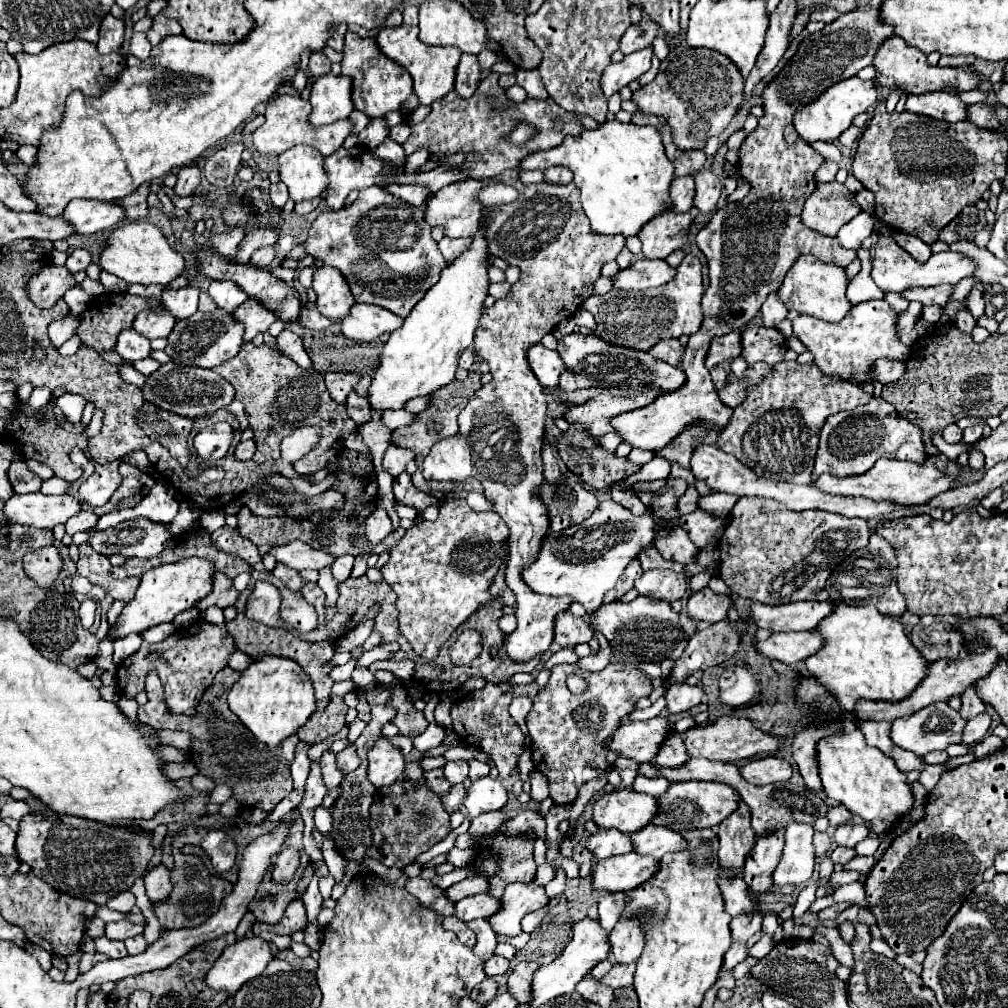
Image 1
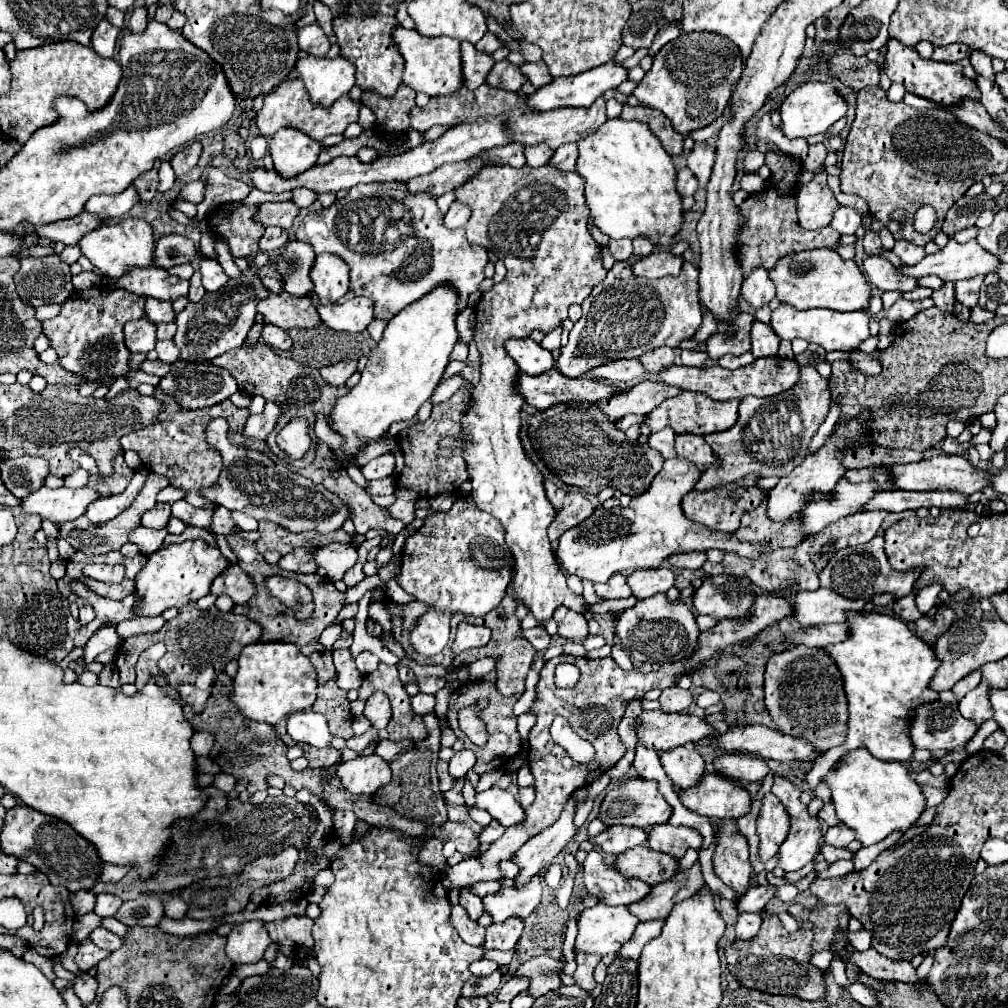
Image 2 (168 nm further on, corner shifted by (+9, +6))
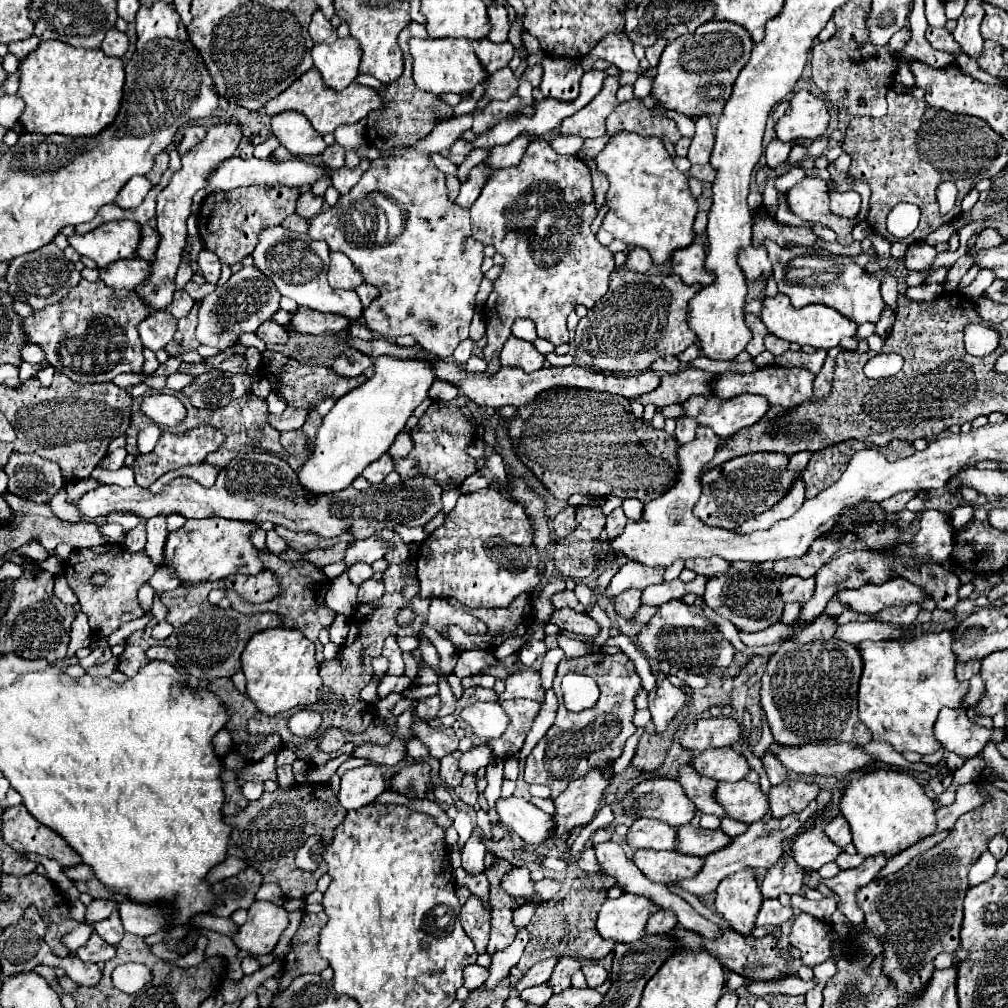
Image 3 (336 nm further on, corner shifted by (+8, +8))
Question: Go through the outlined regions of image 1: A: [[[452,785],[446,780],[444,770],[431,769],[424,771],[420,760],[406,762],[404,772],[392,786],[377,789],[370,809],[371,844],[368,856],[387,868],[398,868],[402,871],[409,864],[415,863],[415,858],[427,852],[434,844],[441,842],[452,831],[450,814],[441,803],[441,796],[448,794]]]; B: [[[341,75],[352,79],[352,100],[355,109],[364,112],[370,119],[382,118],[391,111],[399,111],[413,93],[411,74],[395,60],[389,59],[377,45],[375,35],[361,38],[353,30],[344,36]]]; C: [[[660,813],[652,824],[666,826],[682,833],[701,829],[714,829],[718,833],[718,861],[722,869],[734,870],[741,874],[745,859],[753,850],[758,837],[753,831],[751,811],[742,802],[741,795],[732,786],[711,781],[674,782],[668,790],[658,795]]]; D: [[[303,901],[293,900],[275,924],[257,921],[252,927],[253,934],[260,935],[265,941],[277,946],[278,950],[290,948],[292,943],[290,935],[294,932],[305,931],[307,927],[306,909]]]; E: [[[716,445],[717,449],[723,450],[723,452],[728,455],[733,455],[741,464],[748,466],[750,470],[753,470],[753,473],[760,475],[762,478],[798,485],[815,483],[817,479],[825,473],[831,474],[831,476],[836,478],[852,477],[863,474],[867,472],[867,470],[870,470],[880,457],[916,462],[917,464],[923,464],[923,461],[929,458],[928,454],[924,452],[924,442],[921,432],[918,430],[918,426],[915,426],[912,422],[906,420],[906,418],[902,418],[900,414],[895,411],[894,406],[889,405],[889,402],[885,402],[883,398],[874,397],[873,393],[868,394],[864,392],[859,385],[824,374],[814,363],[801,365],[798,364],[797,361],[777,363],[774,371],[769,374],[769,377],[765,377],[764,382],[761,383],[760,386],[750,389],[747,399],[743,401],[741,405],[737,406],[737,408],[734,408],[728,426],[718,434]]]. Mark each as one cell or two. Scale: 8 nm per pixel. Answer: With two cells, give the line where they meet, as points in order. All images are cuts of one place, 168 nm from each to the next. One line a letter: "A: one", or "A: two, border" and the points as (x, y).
A: two, border (426, 771), (424, 773), (425, 783), (440, 796)
B: one
C: two, border (741, 800), (729, 815), (717, 829)
D: two, border (259, 934), (263, 930), (268, 930), (289, 936)
E: two, border (873, 396), (863, 404), (833, 413), (824, 422), (813, 458), (812, 482)

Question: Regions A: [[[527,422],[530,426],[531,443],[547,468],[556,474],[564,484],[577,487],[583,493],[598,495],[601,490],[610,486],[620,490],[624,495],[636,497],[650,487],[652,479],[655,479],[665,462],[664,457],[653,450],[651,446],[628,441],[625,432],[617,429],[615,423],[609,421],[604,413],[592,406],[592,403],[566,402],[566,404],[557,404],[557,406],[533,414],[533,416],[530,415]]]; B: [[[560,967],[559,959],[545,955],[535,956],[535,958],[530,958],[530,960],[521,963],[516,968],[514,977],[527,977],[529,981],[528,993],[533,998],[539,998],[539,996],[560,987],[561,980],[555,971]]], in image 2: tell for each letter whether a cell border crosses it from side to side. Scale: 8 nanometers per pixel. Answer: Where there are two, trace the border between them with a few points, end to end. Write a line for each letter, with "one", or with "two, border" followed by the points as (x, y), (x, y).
A: one
B: one

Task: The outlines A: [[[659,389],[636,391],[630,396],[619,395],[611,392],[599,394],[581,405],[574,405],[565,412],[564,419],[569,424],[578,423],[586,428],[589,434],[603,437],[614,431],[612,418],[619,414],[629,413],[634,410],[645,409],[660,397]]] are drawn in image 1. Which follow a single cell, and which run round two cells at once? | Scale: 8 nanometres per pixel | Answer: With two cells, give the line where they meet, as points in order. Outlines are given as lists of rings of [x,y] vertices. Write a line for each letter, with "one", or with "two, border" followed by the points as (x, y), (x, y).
A: one

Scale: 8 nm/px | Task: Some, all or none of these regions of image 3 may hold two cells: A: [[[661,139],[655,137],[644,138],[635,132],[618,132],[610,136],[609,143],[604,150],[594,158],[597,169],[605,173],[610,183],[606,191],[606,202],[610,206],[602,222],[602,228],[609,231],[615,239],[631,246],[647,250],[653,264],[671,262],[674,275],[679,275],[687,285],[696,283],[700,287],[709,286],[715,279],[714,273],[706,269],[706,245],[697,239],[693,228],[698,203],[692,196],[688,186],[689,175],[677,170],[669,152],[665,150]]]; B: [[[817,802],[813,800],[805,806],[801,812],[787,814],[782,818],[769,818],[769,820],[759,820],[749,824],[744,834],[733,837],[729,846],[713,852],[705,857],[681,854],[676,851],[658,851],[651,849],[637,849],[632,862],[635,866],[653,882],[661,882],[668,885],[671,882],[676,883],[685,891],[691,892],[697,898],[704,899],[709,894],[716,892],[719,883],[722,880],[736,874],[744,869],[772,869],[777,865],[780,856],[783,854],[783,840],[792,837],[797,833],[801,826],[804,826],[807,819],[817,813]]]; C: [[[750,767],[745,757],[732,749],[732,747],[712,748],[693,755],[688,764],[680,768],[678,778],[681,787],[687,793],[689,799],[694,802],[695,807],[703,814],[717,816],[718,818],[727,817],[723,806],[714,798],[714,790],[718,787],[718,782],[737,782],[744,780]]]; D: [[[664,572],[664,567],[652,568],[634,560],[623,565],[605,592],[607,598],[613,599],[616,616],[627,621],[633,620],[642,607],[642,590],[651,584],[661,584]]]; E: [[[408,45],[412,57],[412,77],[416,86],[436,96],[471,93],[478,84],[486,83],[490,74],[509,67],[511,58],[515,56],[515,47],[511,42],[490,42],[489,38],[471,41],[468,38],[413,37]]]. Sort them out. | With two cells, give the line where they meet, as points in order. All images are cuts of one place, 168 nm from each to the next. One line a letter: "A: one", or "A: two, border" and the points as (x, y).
A: two, border (696, 238), (686, 247), (679, 248), (671, 256), (670, 261)
B: two, border (704, 857), (704, 861), (696, 874), (693, 877), (683, 879), (677, 884)
C: two, border (687, 764), (702, 774), (717, 783)
D: two, border (641, 591), (629, 588), (619, 593), (613, 599)
E: two, border (472, 41), (471, 45), (474, 53), (489, 75)

